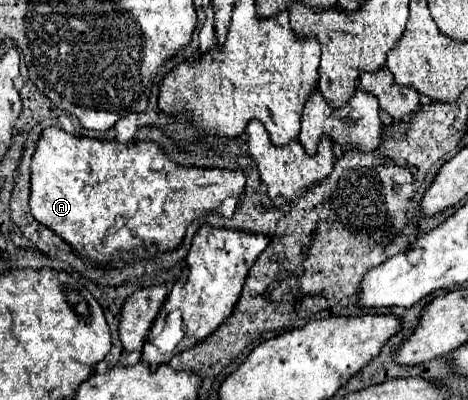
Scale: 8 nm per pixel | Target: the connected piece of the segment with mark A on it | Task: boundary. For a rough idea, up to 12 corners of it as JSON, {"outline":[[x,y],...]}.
{"outline":[[46,128],[30,210],[80,256],[152,259],[242,170]]}

